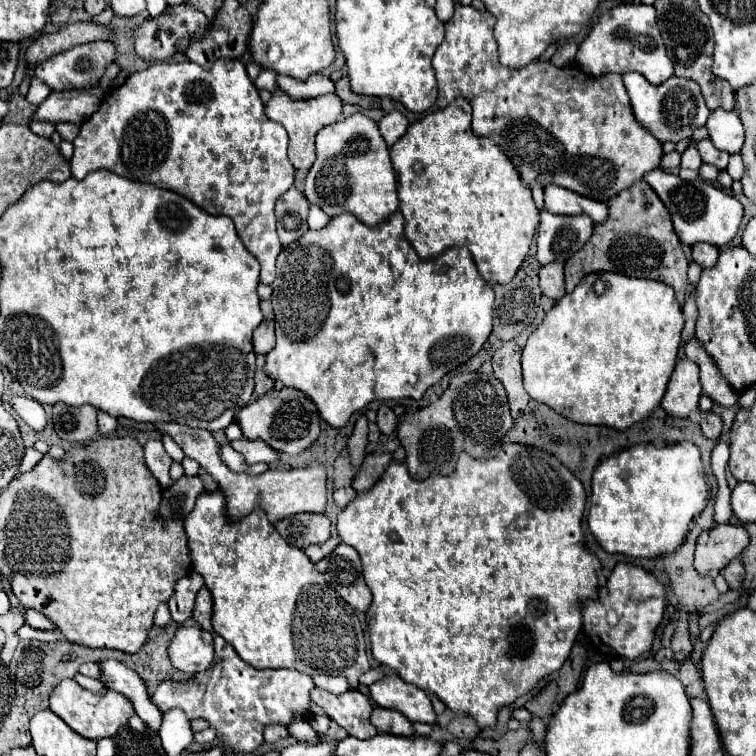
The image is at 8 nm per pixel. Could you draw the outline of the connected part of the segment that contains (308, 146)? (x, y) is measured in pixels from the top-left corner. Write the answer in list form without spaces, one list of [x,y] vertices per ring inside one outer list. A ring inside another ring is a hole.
[[[276,90],[266,104],[266,116],[278,124],[282,124],[290,136],[290,146],[288,146],[288,158],[294,164],[296,170],[310,170],[316,158],[316,148],[314,148],[314,136],[320,128],[334,124],[342,118],[342,100],[336,94],[324,94],[318,98],[310,100],[290,100],[282,90]]]

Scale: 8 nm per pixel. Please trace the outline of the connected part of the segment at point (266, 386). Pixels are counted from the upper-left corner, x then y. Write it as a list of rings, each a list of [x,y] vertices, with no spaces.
[[[258,356],[258,358],[256,358],[256,378],[254,378],[254,394],[256,394],[258,398],[264,396],[264,394],[274,386],[274,382],[264,374],[262,366],[264,366],[264,356]]]

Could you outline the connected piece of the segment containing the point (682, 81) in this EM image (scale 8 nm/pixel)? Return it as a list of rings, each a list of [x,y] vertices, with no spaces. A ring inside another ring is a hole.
[[[628,72],[622,76],[624,86],[630,96],[632,112],[638,124],[648,128],[648,132],[660,140],[660,142],[680,142],[692,136],[692,132],[706,124],[708,120],[708,106],[704,104],[704,98],[700,94],[700,86],[696,86],[688,78],[668,78],[660,86],[652,86],[640,72]]]

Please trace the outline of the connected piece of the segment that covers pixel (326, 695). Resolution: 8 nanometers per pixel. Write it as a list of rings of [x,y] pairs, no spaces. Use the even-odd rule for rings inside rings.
[[[312,690],[312,702],[324,708],[324,712],[338,722],[350,736],[356,738],[372,738],[376,734],[376,728],[370,724],[370,700],[358,692],[358,690],[348,690],[340,696],[334,696],[326,690]]]

